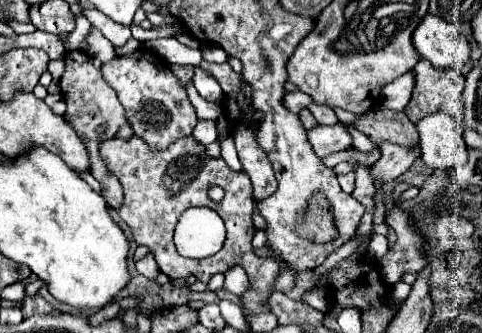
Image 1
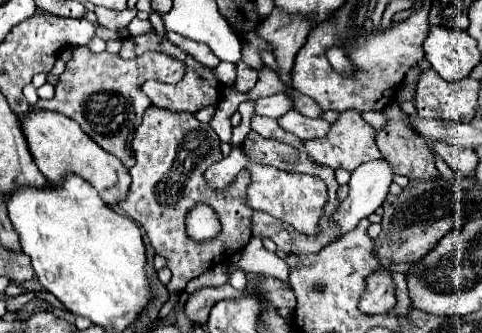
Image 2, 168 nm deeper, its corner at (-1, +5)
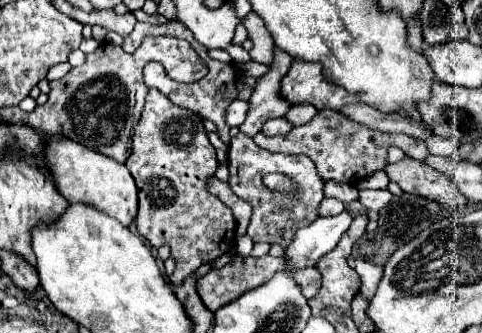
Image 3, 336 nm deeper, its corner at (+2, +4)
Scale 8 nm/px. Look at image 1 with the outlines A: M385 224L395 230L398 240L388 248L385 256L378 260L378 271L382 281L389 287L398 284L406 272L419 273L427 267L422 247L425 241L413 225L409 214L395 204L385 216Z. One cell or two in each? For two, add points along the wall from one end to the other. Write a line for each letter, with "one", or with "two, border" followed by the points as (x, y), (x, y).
A: one

